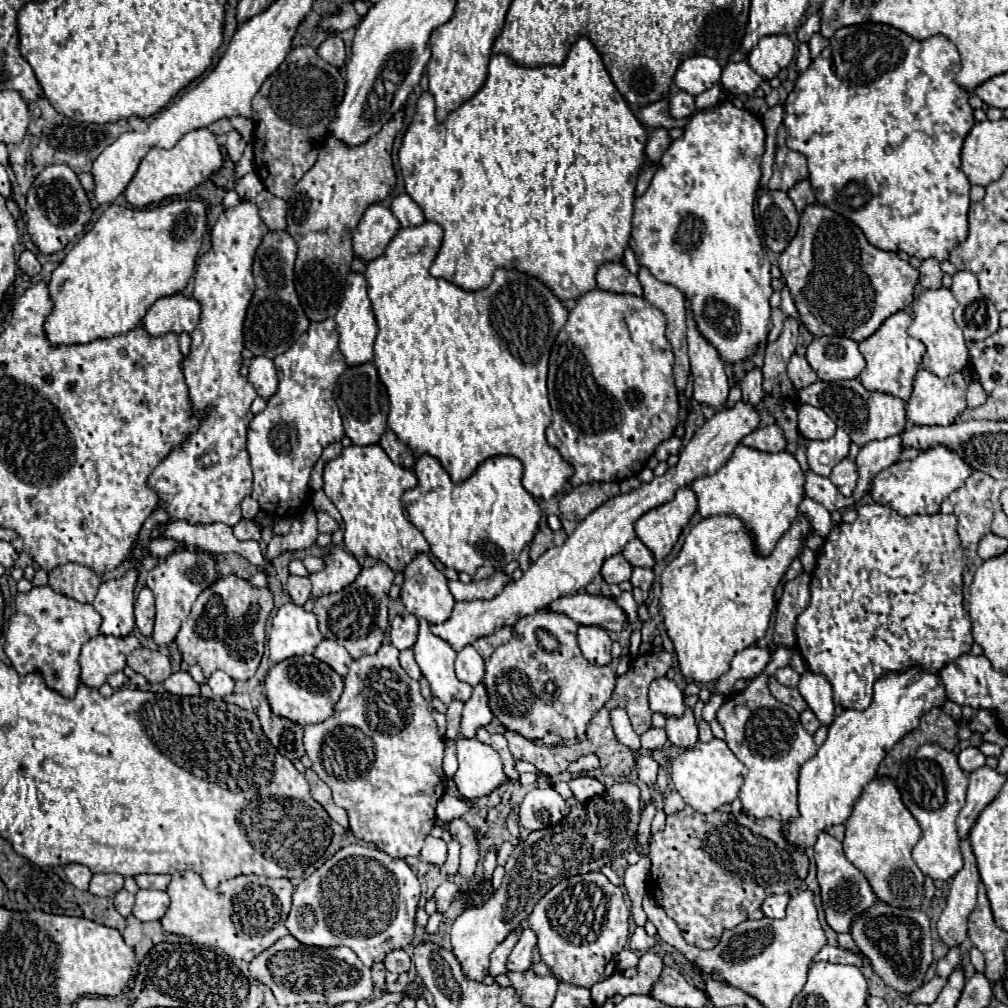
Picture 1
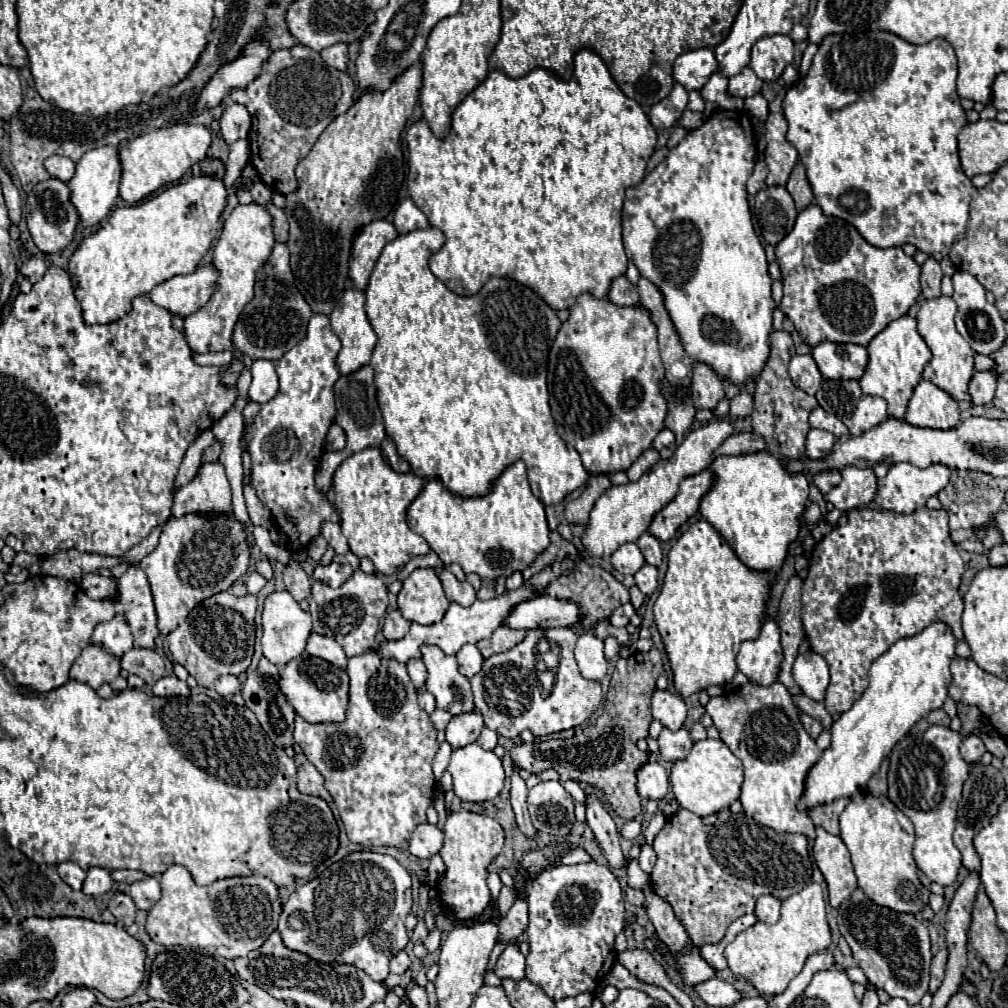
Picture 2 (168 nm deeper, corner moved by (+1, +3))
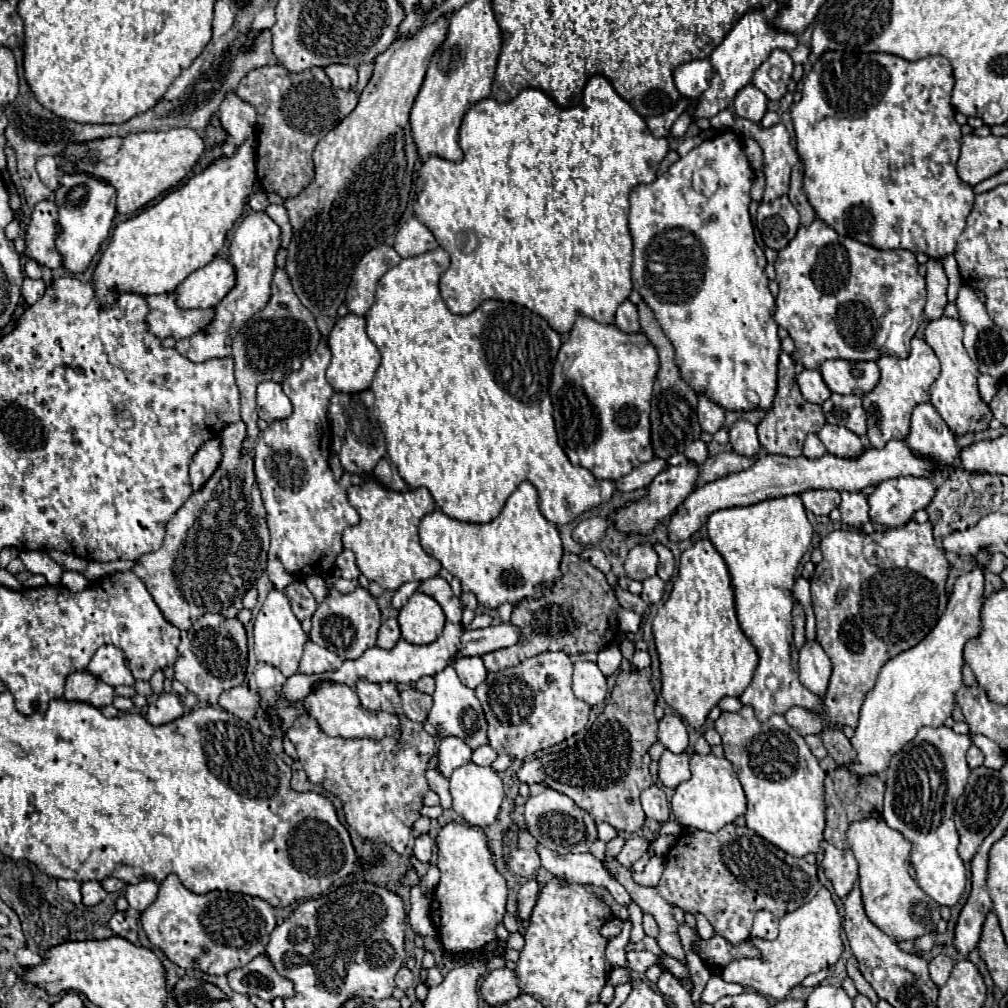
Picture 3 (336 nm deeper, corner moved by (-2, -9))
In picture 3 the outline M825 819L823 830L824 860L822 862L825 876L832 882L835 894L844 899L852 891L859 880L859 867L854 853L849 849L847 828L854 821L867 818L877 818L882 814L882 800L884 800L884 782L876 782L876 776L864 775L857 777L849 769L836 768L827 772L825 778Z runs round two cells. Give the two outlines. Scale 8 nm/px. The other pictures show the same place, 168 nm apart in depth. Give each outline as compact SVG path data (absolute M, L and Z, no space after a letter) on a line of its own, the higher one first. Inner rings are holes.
M836 768L827 772L825 778L825 819L823 840L833 844L836 848L849 849L847 828L854 821L867 818L877 818L882 814L882 800L884 800L884 782L876 782L876 776L864 775L857 777L849 769Z
M823 840L824 860L822 862L825 876L832 882L835 894L844 899L859 880L858 862L851 849L836 848Z

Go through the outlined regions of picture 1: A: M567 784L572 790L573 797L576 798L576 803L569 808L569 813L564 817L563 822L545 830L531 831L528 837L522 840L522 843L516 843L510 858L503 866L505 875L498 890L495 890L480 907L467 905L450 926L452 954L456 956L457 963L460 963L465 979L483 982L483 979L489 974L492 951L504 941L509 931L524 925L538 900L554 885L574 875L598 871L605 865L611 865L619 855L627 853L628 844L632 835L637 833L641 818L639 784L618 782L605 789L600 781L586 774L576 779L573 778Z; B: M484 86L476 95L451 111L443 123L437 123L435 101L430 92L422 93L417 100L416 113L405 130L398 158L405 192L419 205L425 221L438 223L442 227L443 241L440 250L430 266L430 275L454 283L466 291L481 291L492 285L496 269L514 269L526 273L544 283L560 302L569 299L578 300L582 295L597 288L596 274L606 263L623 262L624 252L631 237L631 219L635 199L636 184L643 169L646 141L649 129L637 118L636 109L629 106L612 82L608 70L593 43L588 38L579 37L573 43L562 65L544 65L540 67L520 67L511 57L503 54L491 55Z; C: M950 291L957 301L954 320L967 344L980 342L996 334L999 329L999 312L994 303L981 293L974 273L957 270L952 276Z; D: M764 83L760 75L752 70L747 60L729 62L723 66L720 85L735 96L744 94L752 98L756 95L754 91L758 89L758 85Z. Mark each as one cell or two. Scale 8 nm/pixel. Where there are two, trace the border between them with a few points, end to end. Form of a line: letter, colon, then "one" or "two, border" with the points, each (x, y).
A: two, border (607, 789), (600, 796), (590, 798), (582, 804), (576, 802)
B: one
C: one
D: one

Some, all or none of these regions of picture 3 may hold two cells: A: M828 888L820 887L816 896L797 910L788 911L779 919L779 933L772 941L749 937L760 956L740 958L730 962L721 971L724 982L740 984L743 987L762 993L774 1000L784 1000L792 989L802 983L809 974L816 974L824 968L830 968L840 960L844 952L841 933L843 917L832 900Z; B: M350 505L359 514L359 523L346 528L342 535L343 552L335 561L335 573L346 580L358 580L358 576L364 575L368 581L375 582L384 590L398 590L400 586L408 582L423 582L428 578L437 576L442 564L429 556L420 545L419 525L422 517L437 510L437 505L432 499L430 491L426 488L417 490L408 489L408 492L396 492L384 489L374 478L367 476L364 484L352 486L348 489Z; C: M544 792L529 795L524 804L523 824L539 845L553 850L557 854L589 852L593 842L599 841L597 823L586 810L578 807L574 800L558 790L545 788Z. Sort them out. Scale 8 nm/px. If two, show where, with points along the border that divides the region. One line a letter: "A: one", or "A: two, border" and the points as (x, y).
A: one
B: two, border (344, 549), (347, 548), (353, 554), (355, 564), (361, 573)
C: one

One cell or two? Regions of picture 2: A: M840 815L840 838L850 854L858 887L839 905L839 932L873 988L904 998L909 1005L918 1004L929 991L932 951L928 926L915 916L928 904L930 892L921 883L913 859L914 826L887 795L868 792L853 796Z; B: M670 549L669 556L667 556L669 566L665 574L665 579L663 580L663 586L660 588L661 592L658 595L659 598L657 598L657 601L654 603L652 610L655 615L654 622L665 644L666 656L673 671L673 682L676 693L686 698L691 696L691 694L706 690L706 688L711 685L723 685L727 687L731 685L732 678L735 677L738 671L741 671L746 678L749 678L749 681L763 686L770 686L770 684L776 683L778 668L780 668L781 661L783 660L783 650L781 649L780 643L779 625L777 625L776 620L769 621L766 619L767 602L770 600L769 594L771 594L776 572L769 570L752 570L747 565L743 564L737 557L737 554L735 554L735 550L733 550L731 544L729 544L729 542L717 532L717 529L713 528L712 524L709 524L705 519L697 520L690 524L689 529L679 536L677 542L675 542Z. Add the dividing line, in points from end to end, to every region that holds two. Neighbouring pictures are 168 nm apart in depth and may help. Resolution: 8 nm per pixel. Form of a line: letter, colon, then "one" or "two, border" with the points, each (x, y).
A: two, border (857, 887), (879, 905), (885, 905), (894, 911), (914, 914)
B: two, border (766, 619), (758, 635), (754, 639), (746, 639), (738, 647), (735, 656), (738, 670)

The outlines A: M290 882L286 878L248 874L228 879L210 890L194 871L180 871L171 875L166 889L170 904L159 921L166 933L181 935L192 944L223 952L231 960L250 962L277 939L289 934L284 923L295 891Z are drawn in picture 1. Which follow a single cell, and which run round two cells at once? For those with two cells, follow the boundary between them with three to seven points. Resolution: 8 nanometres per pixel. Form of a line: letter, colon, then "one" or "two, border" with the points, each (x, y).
A: one

